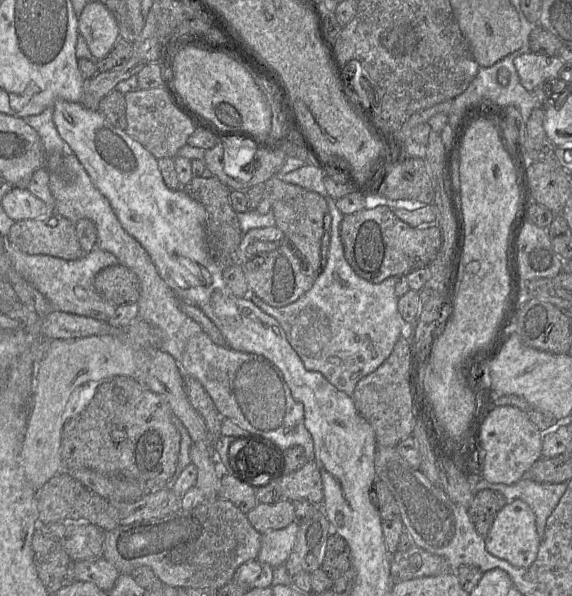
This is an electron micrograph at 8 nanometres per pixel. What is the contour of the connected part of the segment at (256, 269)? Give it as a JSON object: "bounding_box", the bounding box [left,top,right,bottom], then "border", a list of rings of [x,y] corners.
{"bounding_box":[238,226,318,307],"border":[[[277,226],[253,228],[244,233],[238,249],[238,263],[252,293],[273,307],[284,307],[298,300],[312,288],[318,276]]]}

